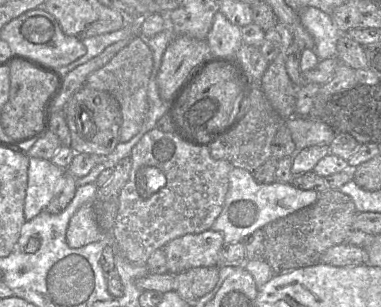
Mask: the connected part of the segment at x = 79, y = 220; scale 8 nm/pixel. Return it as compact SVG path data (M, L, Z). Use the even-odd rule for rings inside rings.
M92 204L83 205L75 212L66 231L66 242L71 248L81 248L108 238L110 233L104 232L97 224Z

